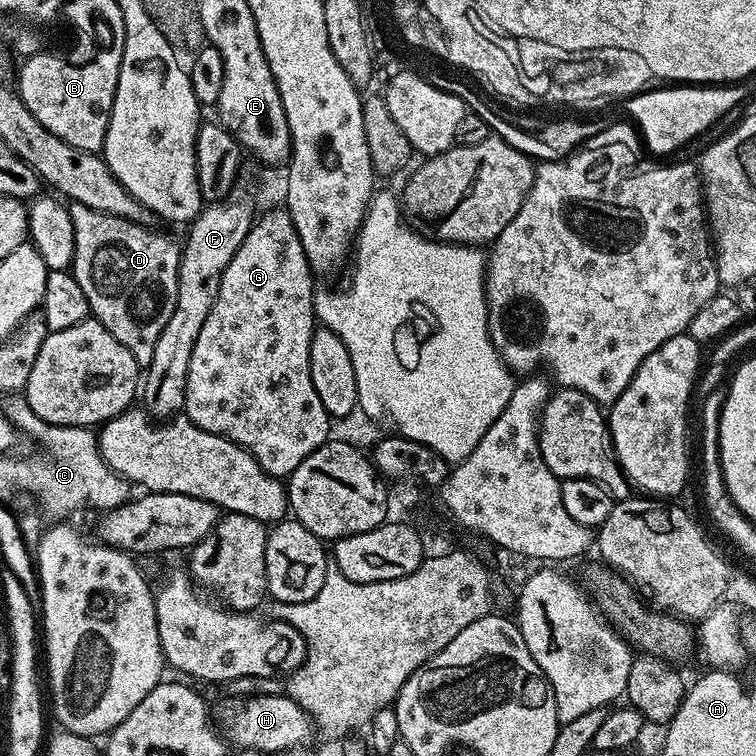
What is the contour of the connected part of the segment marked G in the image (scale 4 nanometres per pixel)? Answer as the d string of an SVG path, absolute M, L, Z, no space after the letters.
M287 207L272 208L269 212L261 211L246 234L246 238L242 238L242 246L238 246L238 254L230 258L230 266L226 266L222 274L214 310L210 310L206 323L198 333L198 342L194 342L194 350L190 354L190 370L186 378L183 415L187 416L190 422L194 422L194 426L210 434L225 436L235 444L240 444L256 459L258 466L266 470L266 474L281 478L291 476L294 470L298 470L298 466L302 466L306 458L310 458L310 454L314 454L314 450L318 450L318 446L328 443L330 439L328 433L330 417L326 406L322 406L322 401L318 399L318 394L314 391L314 382L310 378L310 338L318 326L312 279L314 279L313 270L308 265L308 259L302 250L302 242L298 238L298 230L294 230L294 222L290 218Z

